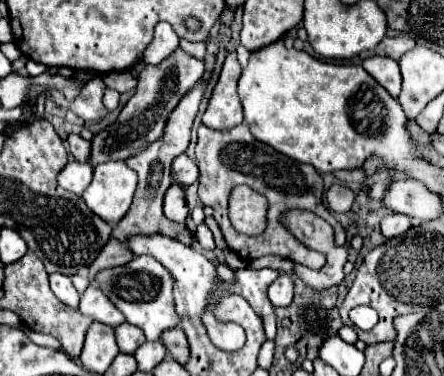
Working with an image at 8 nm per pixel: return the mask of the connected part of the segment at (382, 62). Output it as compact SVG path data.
M370 57L362 61L362 67L382 85L386 87L394 97L398 97L400 93L400 83L402 83L402 75L400 75L400 67L394 59L390 57Z

